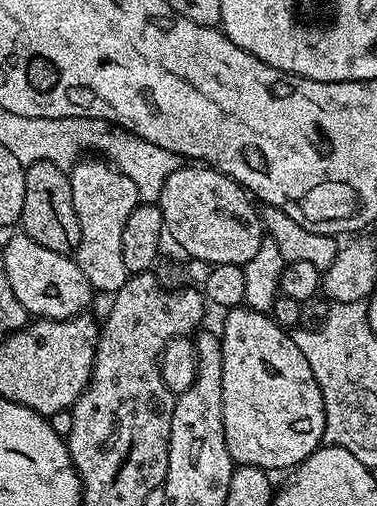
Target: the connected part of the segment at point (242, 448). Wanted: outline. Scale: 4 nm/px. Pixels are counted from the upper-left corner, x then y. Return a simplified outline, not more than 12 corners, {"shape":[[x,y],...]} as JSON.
{"shape":[[245,304],[222,322],[231,460],[300,465],[326,436],[296,340]]}

